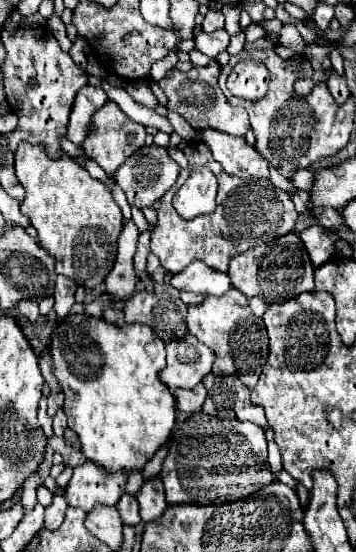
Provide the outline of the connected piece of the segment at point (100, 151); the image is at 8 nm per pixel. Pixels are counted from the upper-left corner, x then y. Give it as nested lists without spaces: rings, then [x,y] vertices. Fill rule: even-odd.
[[[108,99],[94,115],[92,115],[92,123],[88,127],[88,135],[82,141],[82,149],[88,153],[90,159],[94,159],[108,175],[114,173],[114,169],[118,165],[122,165],[122,161],[126,161],[126,157],[130,157],[130,153],[134,153],[138,147],[144,145],[146,139],[146,127],[140,123],[130,121],[122,109]]]

